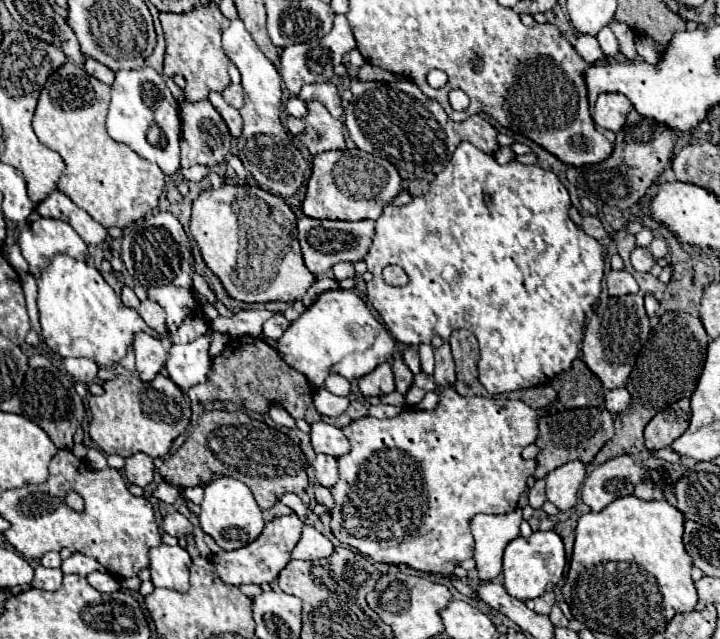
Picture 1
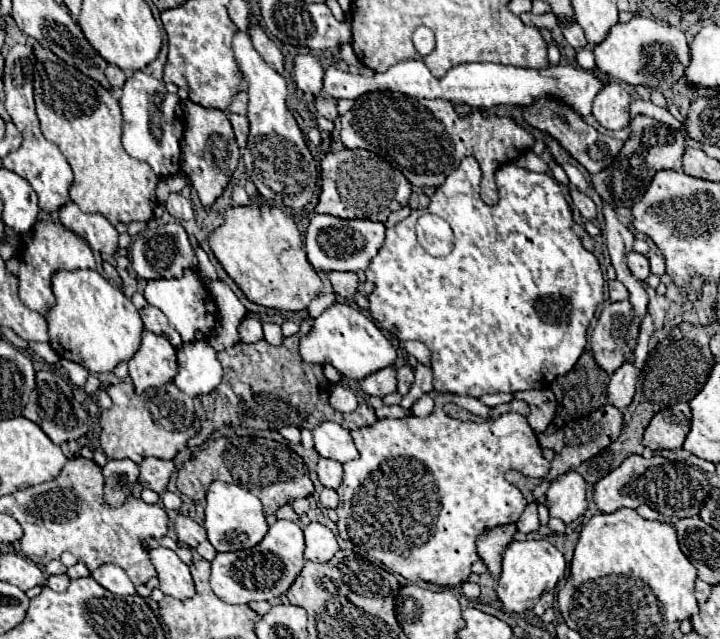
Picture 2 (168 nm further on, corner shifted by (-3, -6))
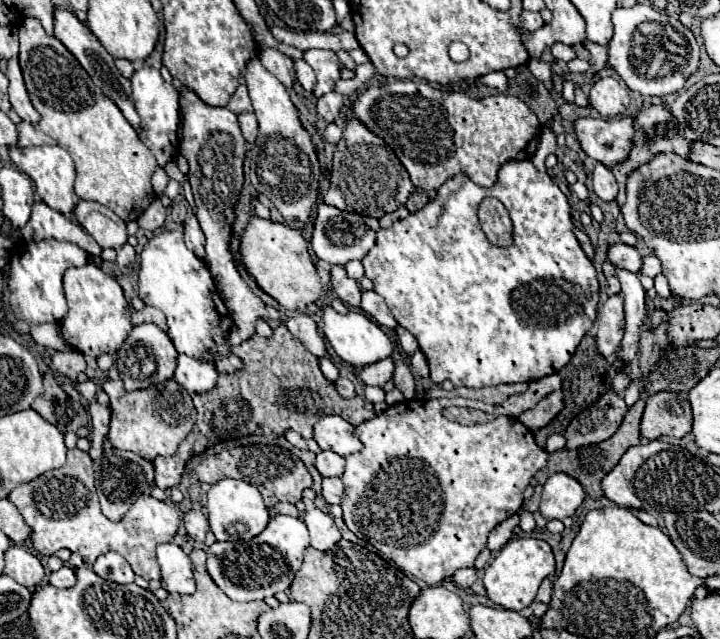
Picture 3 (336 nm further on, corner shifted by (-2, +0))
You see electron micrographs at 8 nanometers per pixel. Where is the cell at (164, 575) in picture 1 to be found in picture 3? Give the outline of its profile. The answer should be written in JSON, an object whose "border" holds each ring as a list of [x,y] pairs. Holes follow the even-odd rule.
{"border":[[[174,543],[158,545],[158,563],[162,569],[162,587],[168,593],[194,593],[194,575],[190,557]]]}

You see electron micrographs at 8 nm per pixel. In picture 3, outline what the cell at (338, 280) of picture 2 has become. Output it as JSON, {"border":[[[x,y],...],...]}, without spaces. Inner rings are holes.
{"border":[[[332,267],[330,271],[330,281],[332,281],[332,289],[336,291],[336,295],[348,303],[350,307],[358,309],[360,307],[360,285],[358,281],[346,277],[346,271],[344,267]]]}

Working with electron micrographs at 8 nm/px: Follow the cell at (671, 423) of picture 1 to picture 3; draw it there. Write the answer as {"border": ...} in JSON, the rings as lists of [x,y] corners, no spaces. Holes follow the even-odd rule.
{"border":[[[660,391],[648,397],[640,435],[646,439],[660,437],[684,437],[692,429],[692,409],[690,403],[672,391]]]}

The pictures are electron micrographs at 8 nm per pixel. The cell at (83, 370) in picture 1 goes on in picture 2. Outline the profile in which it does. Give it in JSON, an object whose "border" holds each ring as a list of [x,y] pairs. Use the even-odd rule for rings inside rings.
{"border":[[[59,359],[59,363],[63,365],[63,369],[67,371],[71,383],[75,387],[83,387],[87,383],[87,377],[89,377],[89,371],[81,365],[81,363],[75,363],[75,361],[69,361],[69,359]]]}

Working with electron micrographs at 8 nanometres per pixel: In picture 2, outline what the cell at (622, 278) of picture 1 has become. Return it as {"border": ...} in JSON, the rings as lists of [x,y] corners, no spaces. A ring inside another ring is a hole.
{"border":[[[607,281],[607,285],[609,285],[609,299],[611,301],[625,301],[625,299],[629,299],[629,291],[627,291],[627,287],[621,283],[621,281]]]}

